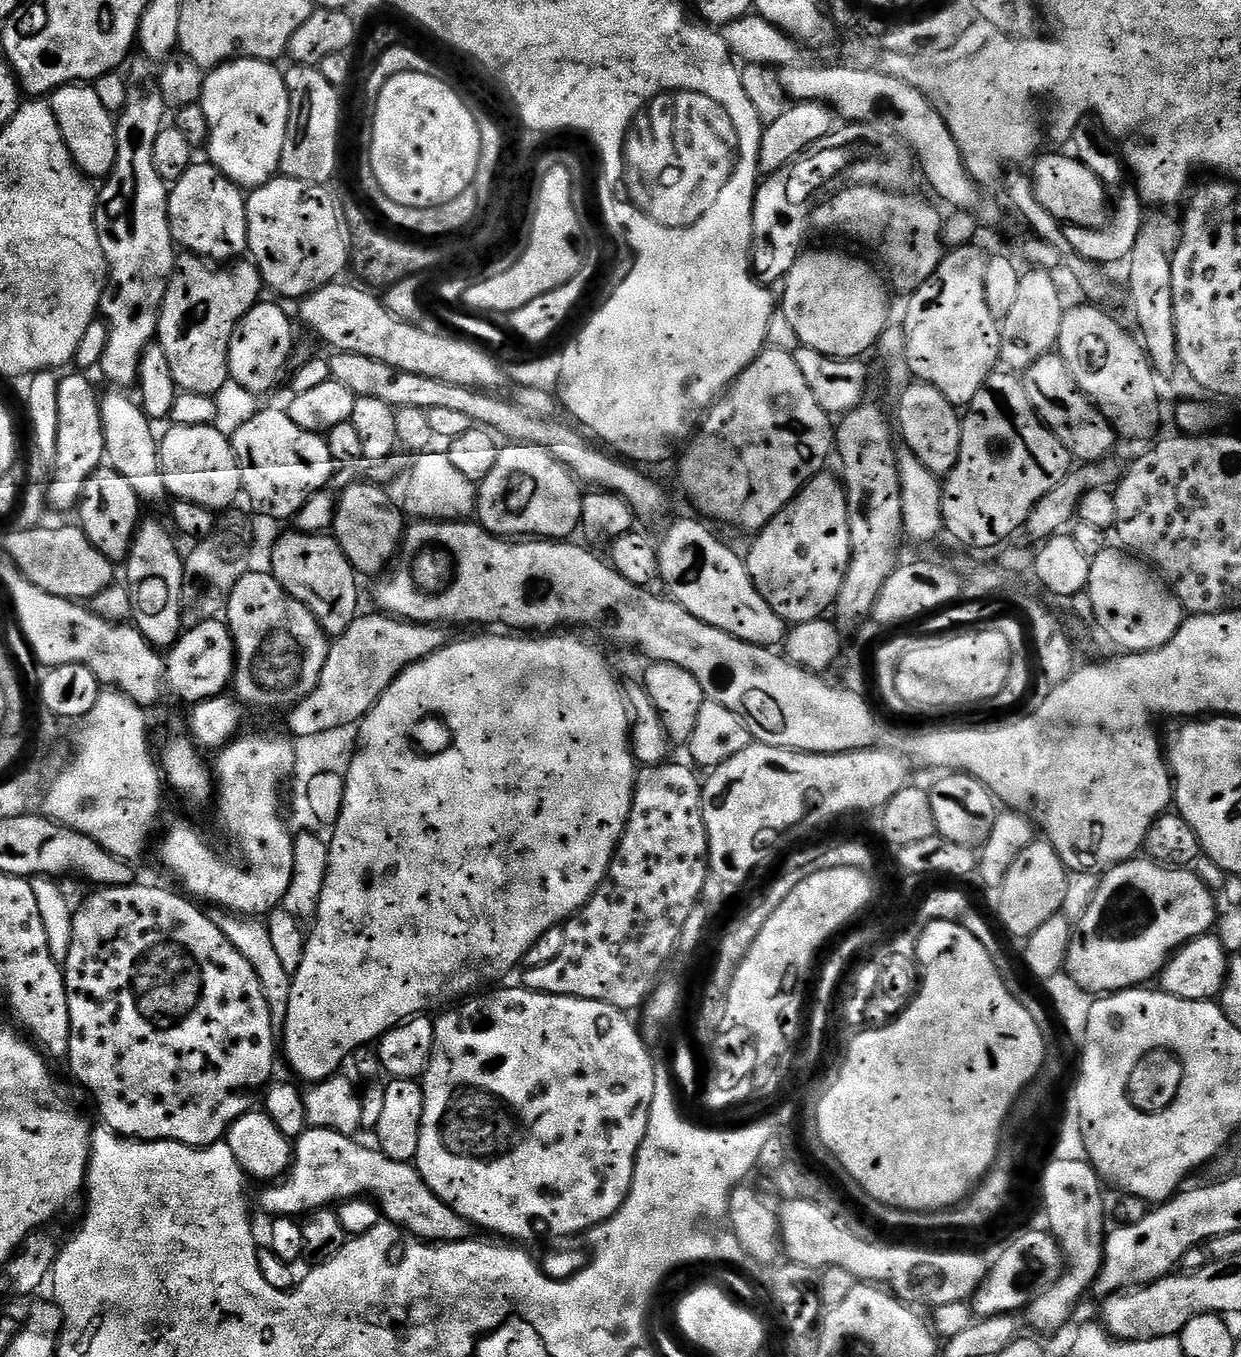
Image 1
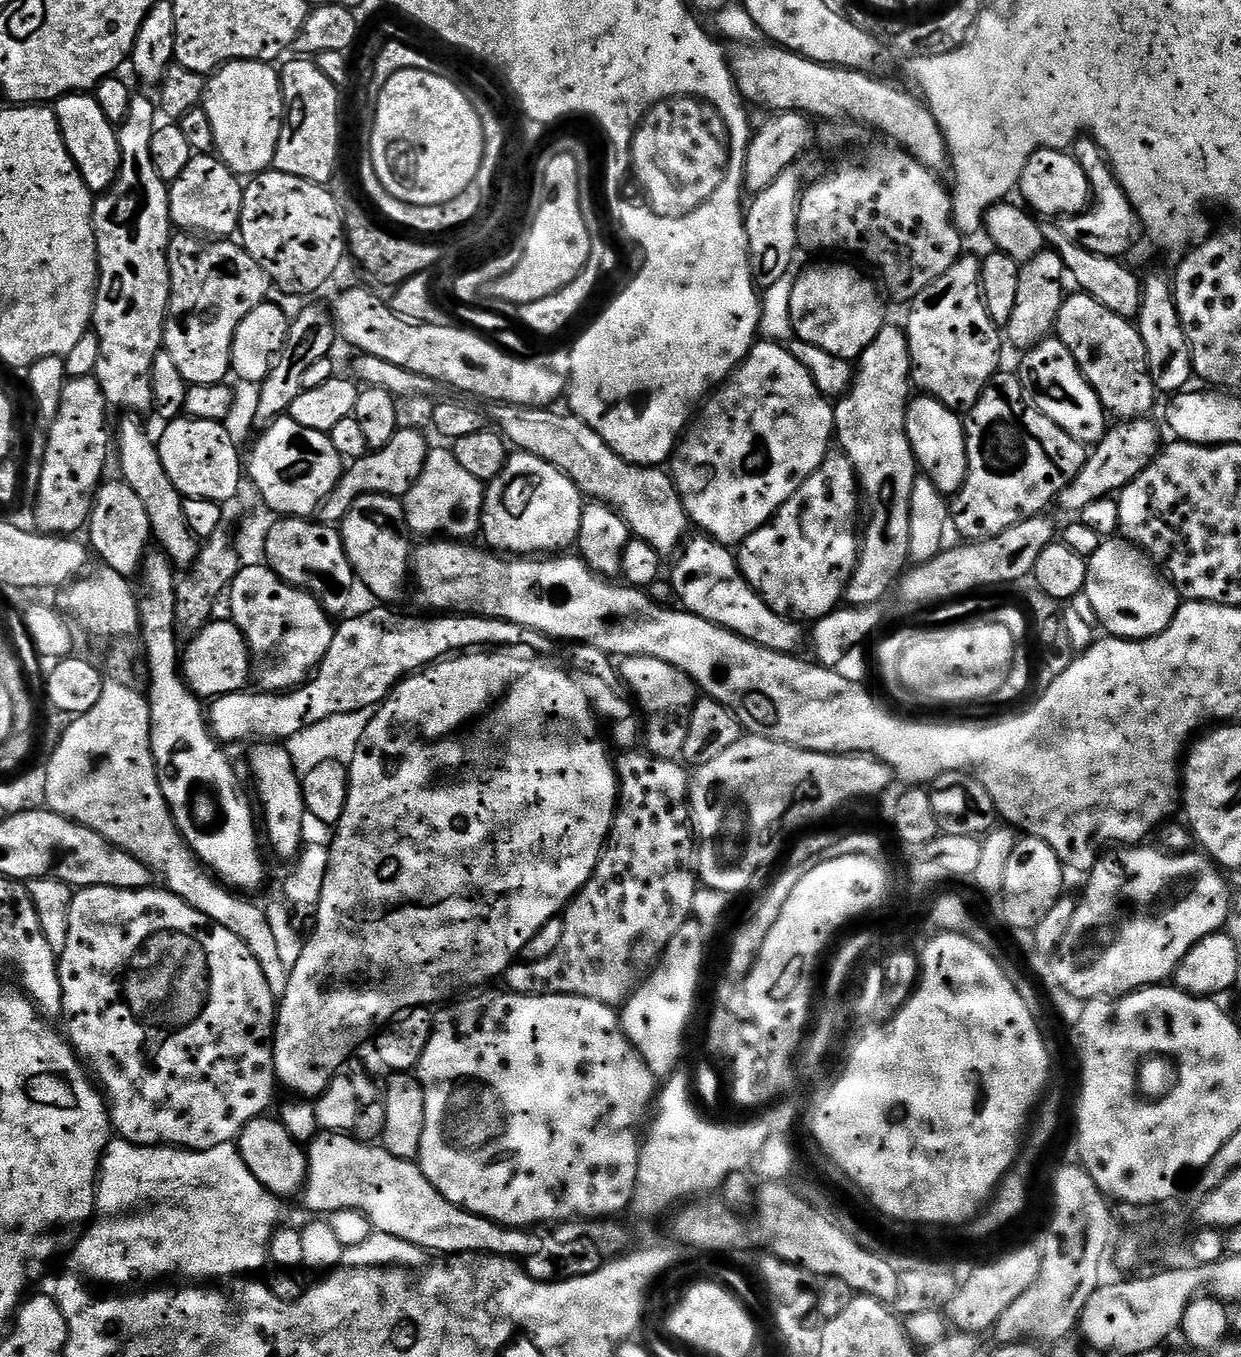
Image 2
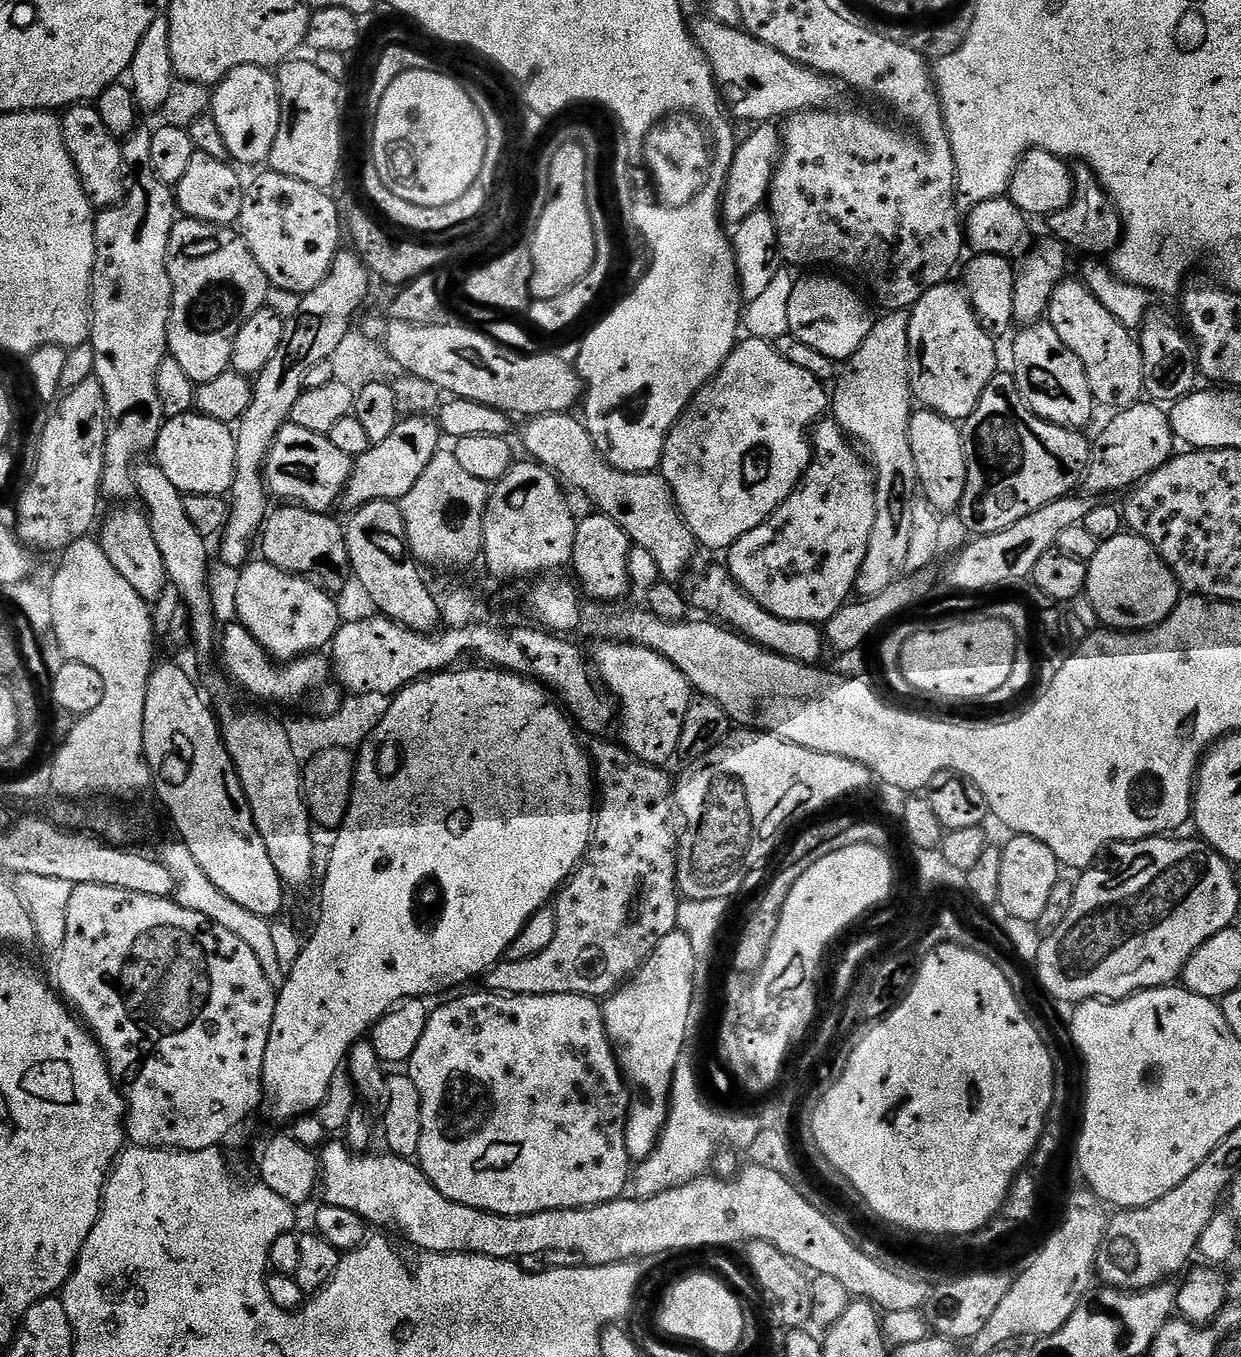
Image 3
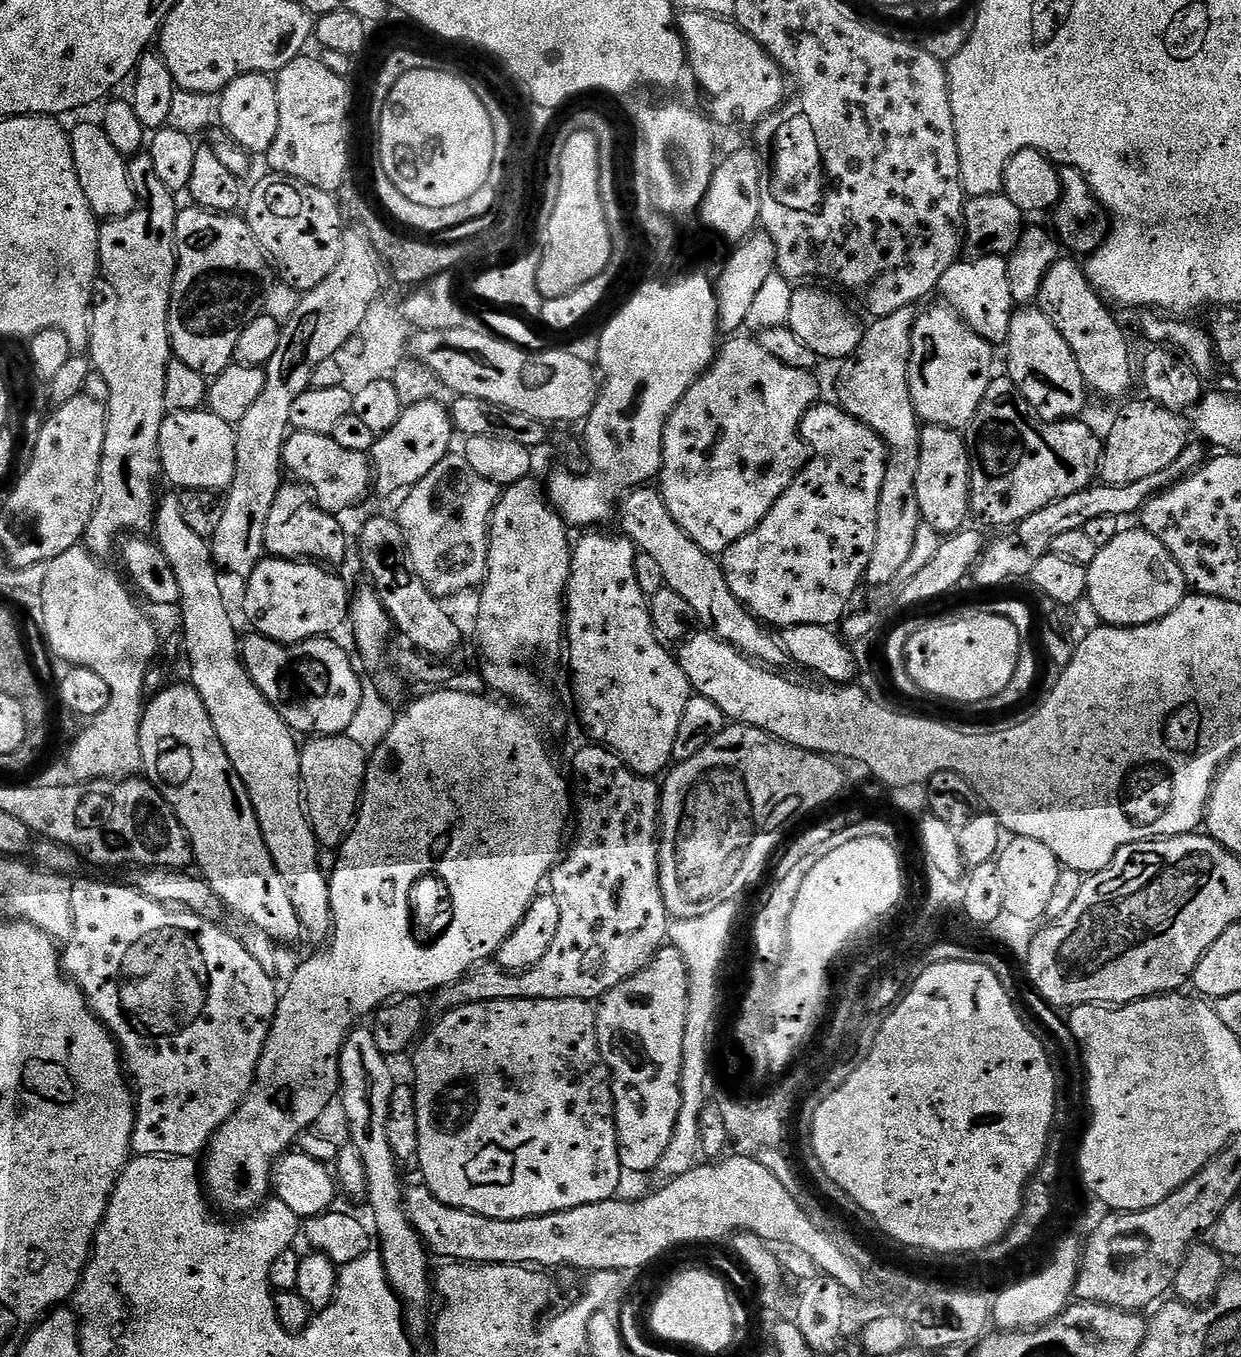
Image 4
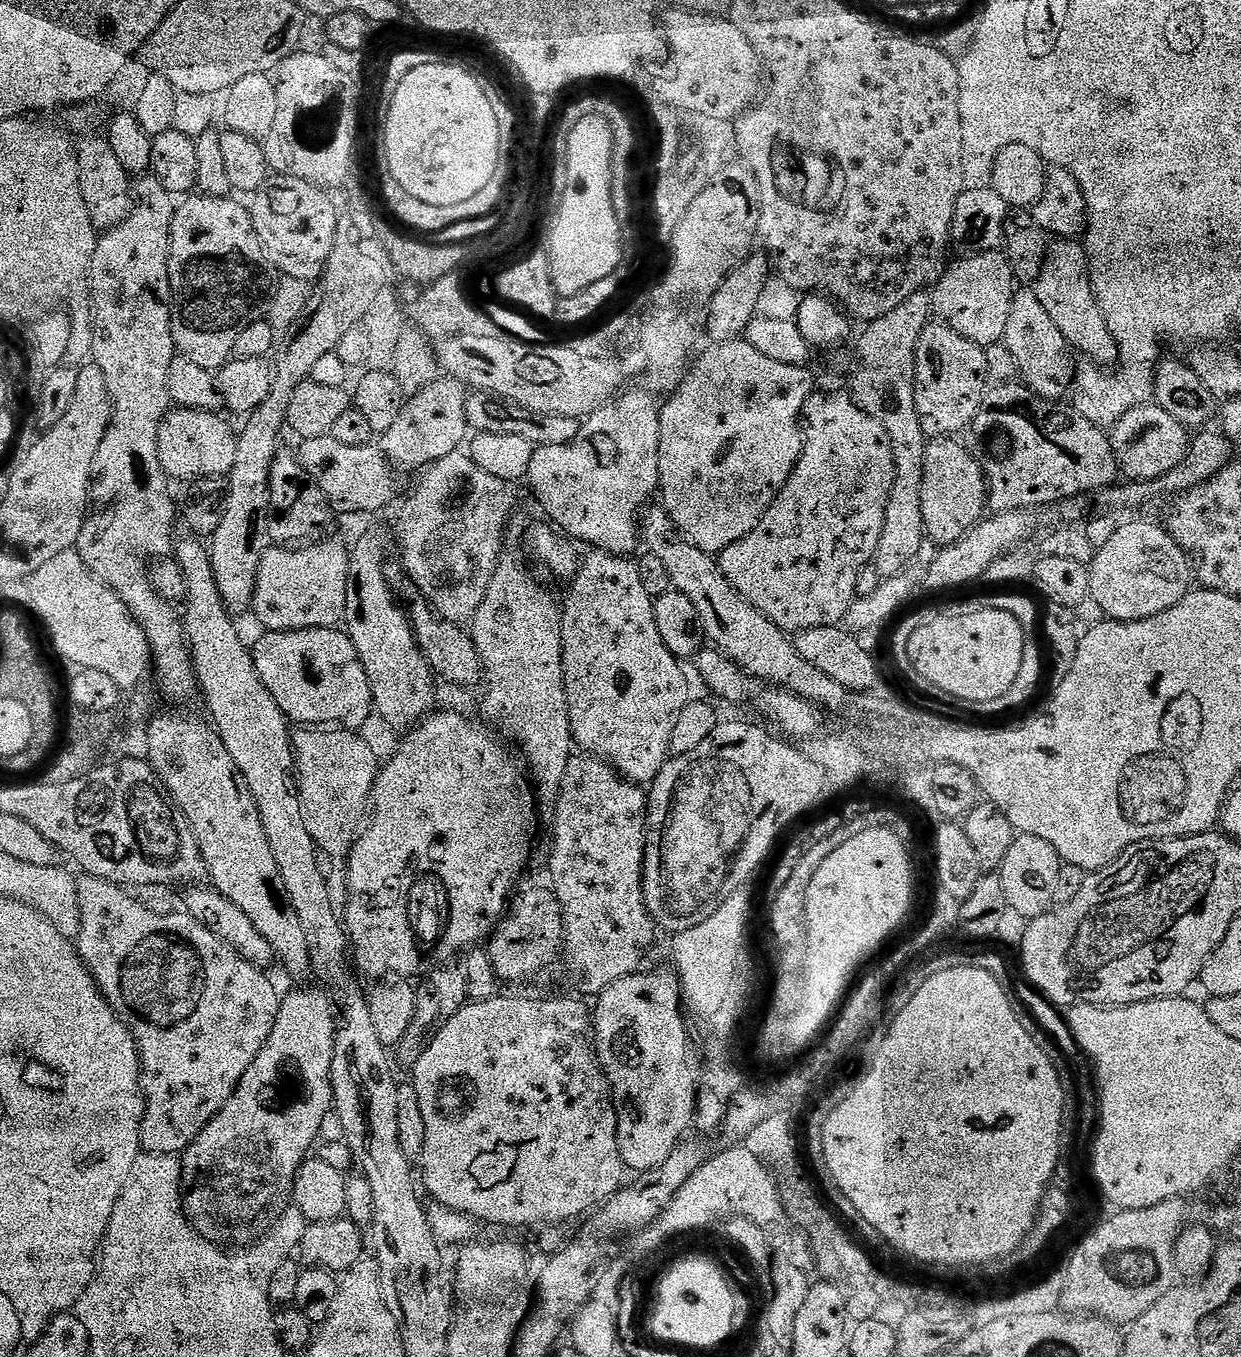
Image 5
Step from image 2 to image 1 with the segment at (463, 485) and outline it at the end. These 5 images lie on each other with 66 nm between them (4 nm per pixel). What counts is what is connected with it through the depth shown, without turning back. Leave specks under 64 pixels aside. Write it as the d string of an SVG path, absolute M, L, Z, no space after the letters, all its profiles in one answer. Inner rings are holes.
M429 450L419 453L413 459L416 461L412 464L412 473L408 476L408 485L404 488L403 511L417 521L467 521L476 510L477 485L470 478L466 478L466 474L457 470L454 462L450 462L447 451L436 451Z

